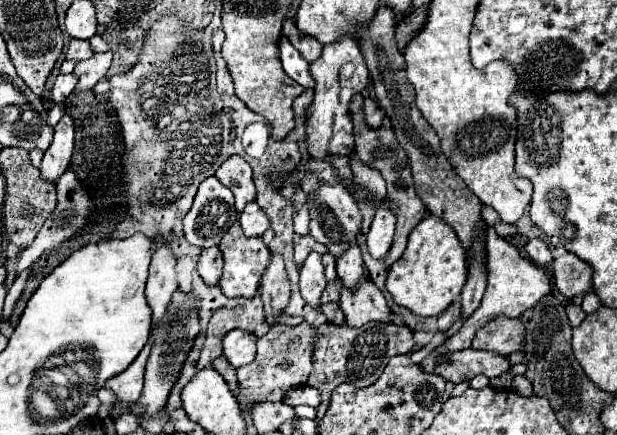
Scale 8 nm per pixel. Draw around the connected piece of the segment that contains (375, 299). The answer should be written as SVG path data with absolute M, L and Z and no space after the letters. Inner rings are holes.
M368 279L362 281L354 293L342 287L340 309L344 311L346 325L350 327L362 327L370 321L382 321L382 323L392 321L384 295Z

